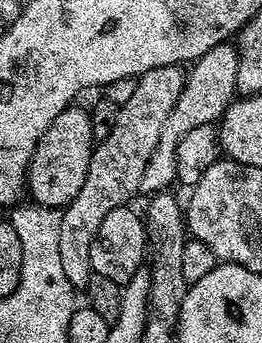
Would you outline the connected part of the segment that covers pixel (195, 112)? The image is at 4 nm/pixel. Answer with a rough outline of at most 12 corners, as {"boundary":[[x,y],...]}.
{"boundary":[[212,46],[184,90],[144,166],[139,193],[177,181],[176,148],[221,121],[236,99],[238,50]]}

